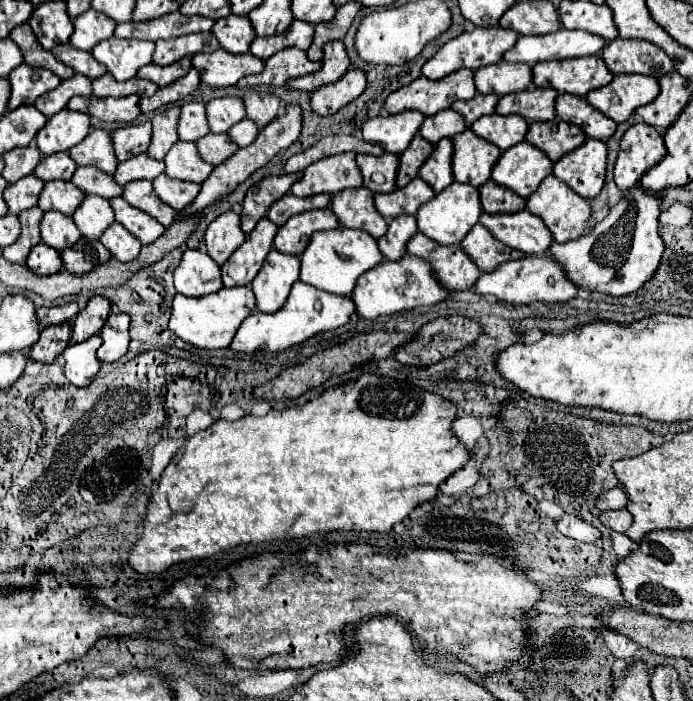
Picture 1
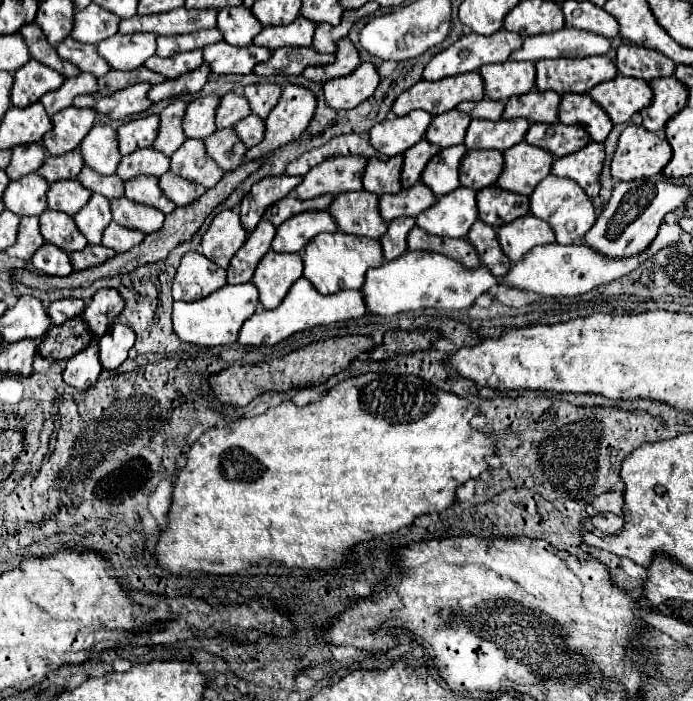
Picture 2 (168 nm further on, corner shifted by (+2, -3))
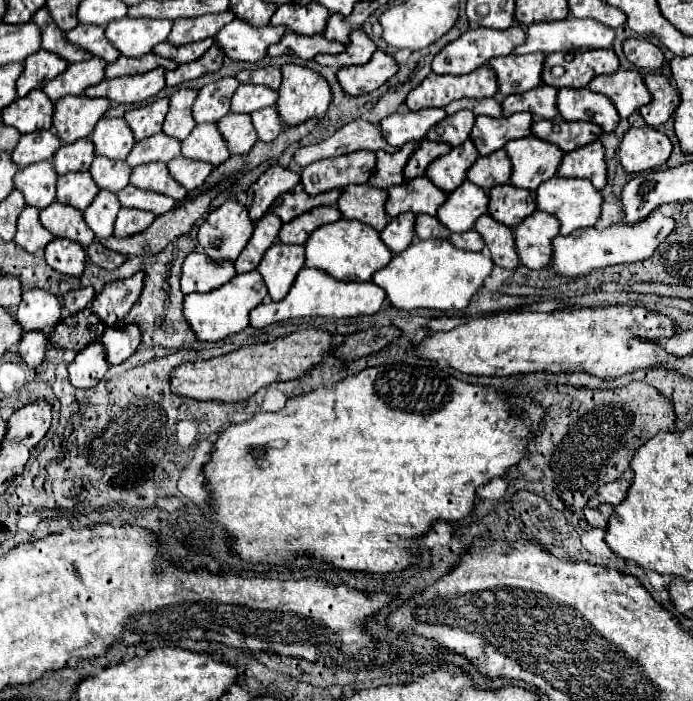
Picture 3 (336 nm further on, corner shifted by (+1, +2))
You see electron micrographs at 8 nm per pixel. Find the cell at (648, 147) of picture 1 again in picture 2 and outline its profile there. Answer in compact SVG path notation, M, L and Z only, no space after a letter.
M629 125L619 137L619 145L611 161L611 175L617 181L647 179L657 175L669 159L671 145L665 139L639 125Z

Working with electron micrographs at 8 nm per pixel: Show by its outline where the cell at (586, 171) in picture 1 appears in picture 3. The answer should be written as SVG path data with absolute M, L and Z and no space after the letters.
M594 140L582 148L566 152L558 176L566 178L588 178L596 190L606 186L606 164L604 164L604 146L600 140Z

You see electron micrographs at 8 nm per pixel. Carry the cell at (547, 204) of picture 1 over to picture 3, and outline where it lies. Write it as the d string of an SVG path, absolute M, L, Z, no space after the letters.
M554 176L546 182L542 182L536 190L538 210L544 210L544 212L558 218L562 236L568 236L572 230L578 230L578 228L594 226L596 220L600 218L600 204L602 204L602 194L592 186L590 180L582 180L582 178Z

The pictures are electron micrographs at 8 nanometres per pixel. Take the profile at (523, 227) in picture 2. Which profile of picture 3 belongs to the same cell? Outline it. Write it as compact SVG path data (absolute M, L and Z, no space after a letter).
M536 210L514 228L514 242L520 262L532 270L544 268L552 256L552 238L558 234L558 220Z

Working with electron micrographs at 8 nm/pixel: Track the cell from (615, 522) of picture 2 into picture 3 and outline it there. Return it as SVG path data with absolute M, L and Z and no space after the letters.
M602 504L598 508L584 508L584 516L586 516L588 524L594 528L600 528L600 530L606 530L608 518L612 514L614 514L614 506L610 506L610 504Z

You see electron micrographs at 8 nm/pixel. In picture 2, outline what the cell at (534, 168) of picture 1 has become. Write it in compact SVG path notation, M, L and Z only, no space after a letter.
M521 141L503 153L505 167L497 179L497 185L505 191L531 195L539 181L551 173L553 153L533 147Z

